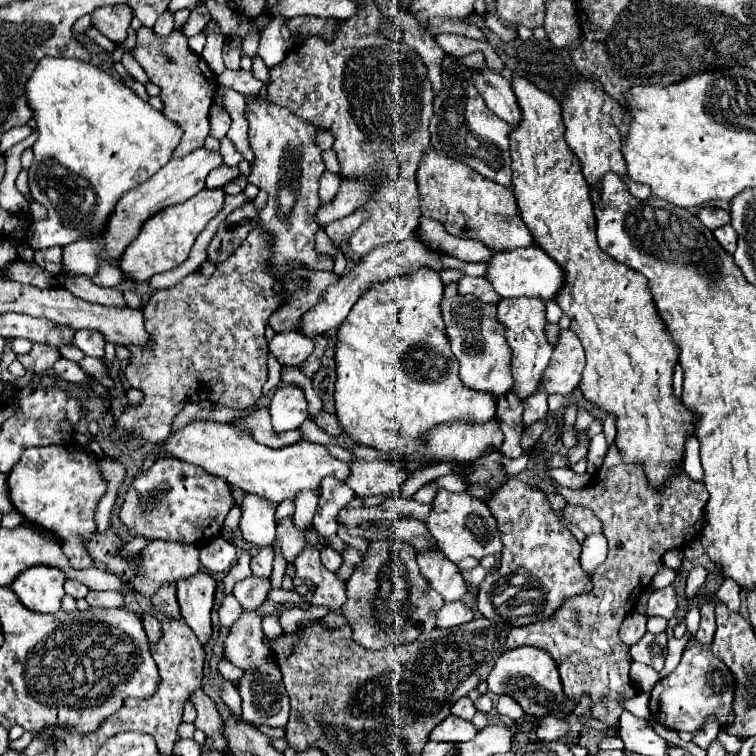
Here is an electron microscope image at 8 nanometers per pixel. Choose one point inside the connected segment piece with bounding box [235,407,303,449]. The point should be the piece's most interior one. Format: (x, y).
(259, 423)

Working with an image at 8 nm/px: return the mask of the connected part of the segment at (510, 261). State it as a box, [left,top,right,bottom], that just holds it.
[485,245,565,301]

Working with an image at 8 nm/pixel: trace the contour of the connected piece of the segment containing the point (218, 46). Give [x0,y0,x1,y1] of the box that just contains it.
[201,33,225,75]

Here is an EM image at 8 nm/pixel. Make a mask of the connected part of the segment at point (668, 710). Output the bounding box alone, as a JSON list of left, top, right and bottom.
[649,645,733,733]

